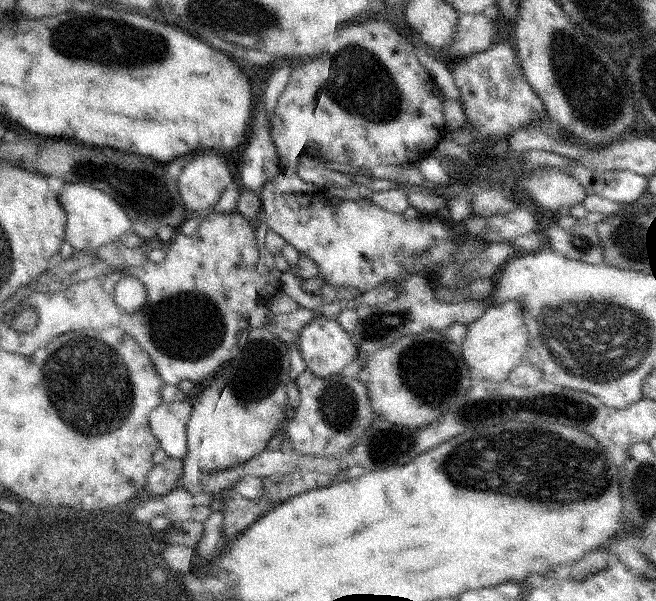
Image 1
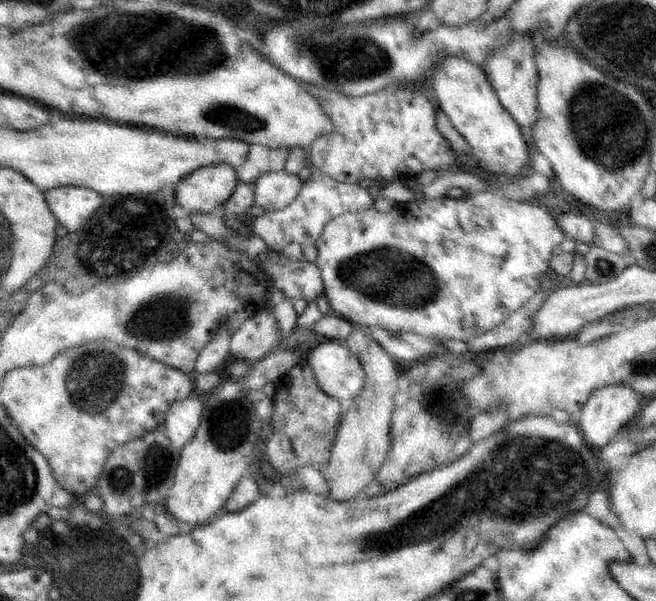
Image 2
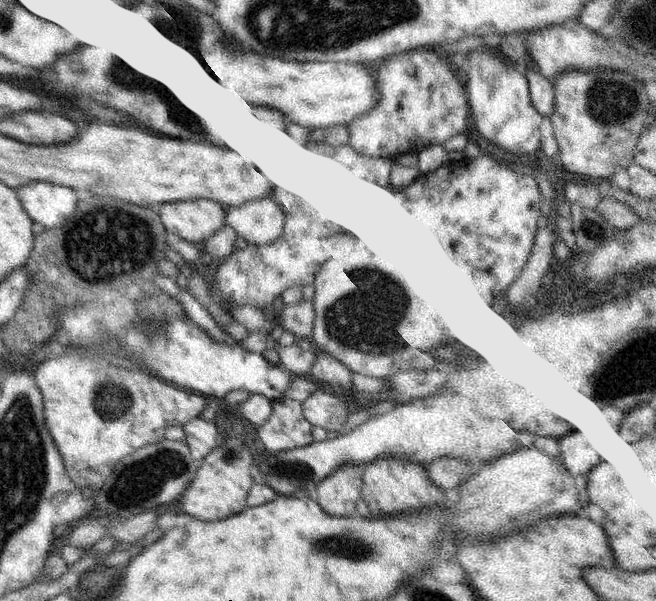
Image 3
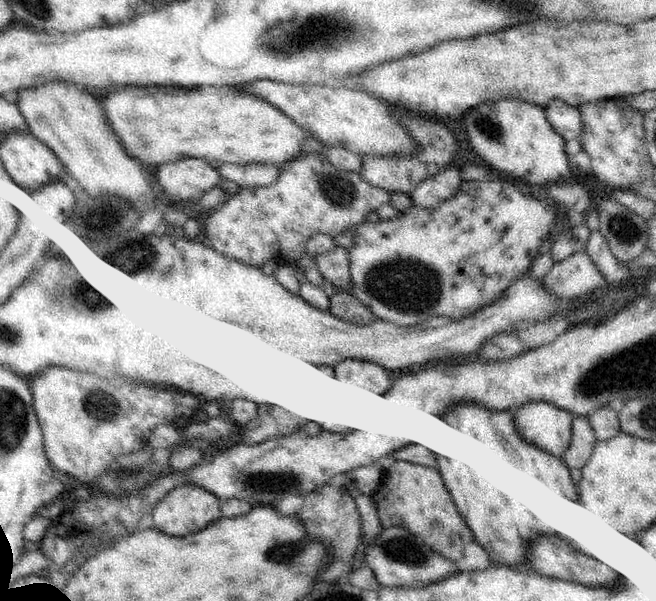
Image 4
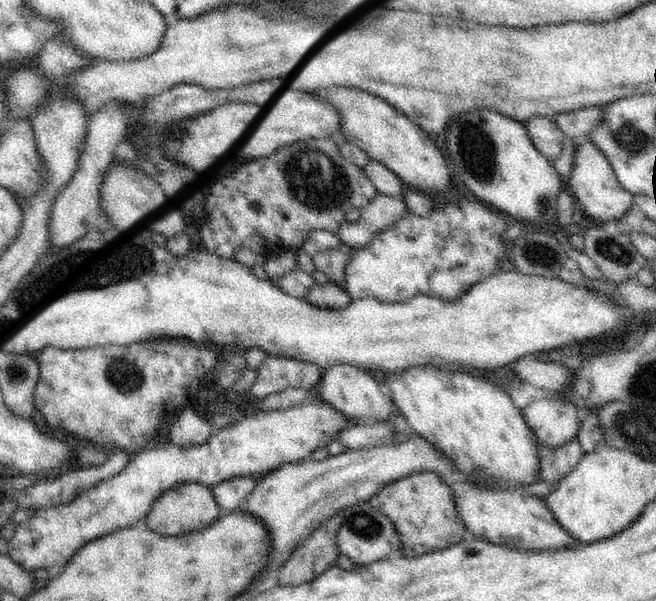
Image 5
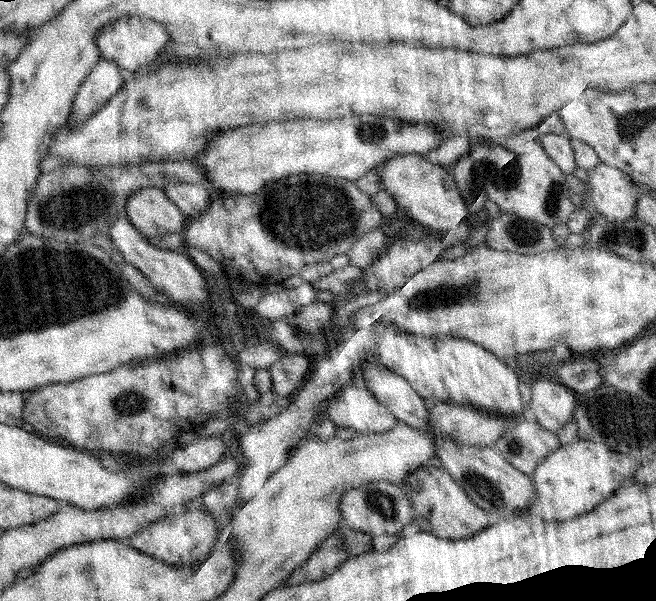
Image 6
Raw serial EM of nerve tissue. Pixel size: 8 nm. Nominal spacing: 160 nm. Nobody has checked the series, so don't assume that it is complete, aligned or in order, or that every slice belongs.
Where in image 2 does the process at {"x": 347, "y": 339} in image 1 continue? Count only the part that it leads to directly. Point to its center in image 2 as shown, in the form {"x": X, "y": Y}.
{"x": 337, "y": 368}

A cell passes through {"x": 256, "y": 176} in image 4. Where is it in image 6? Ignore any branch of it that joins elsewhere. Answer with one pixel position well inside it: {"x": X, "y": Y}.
{"x": 192, "y": 199}

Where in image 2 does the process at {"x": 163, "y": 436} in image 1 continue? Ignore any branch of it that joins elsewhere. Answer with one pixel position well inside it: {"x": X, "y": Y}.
{"x": 182, "y": 419}

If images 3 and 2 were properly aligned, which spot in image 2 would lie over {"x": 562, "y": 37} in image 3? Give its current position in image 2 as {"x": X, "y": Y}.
{"x": 549, "y": 57}

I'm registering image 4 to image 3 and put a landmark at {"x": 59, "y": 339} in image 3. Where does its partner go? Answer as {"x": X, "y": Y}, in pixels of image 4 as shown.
{"x": 46, "y": 344}

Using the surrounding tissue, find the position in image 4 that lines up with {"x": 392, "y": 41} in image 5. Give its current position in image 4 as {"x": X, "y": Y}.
{"x": 415, "y": 49}

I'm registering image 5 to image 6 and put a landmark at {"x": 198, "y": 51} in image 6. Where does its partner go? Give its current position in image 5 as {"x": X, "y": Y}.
{"x": 211, "y": 37}

